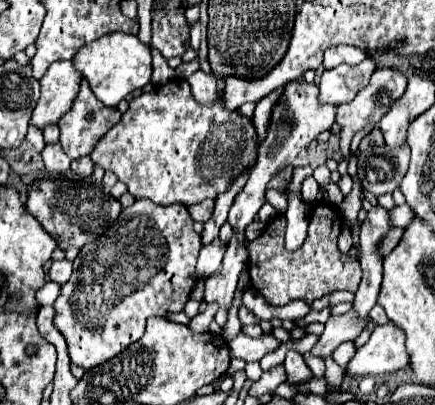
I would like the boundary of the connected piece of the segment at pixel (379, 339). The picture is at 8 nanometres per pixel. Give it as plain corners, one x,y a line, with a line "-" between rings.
388,322
376,326
370,340
360,346
354,358
346,364
346,374
352,378
366,374
388,374
408,364
408,352
404,346
404,332

